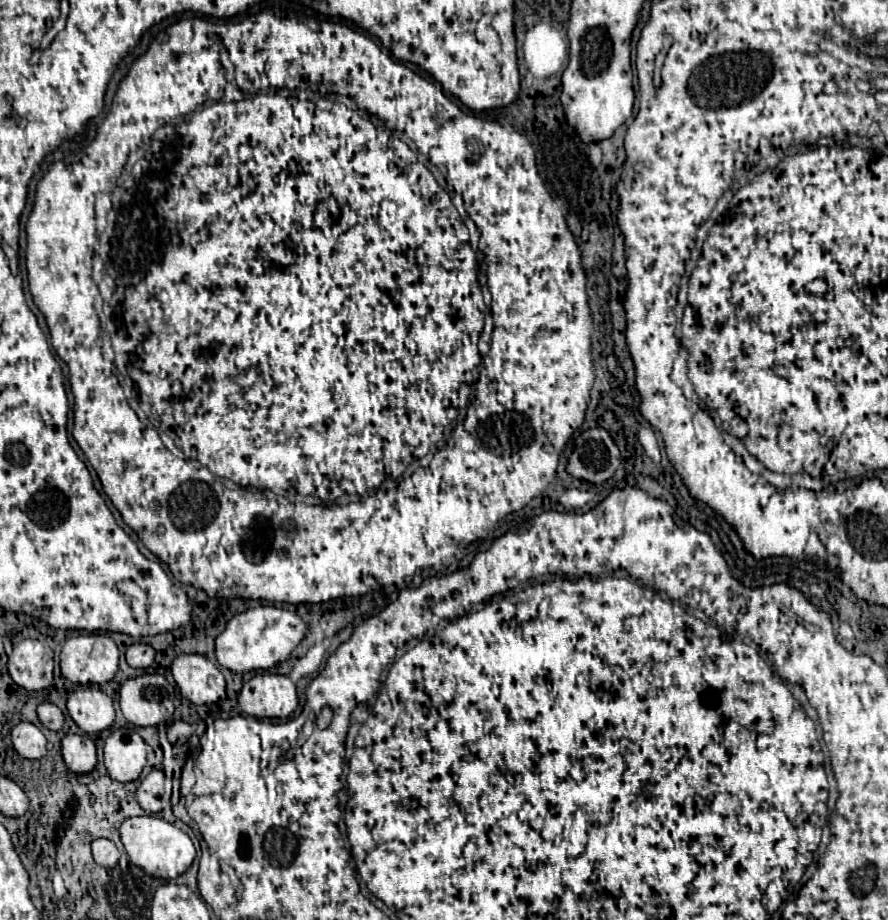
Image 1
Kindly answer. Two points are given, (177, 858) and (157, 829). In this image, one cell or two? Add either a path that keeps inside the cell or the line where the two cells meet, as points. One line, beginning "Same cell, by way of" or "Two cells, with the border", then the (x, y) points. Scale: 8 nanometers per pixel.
Same cell, by way of (168, 844)

